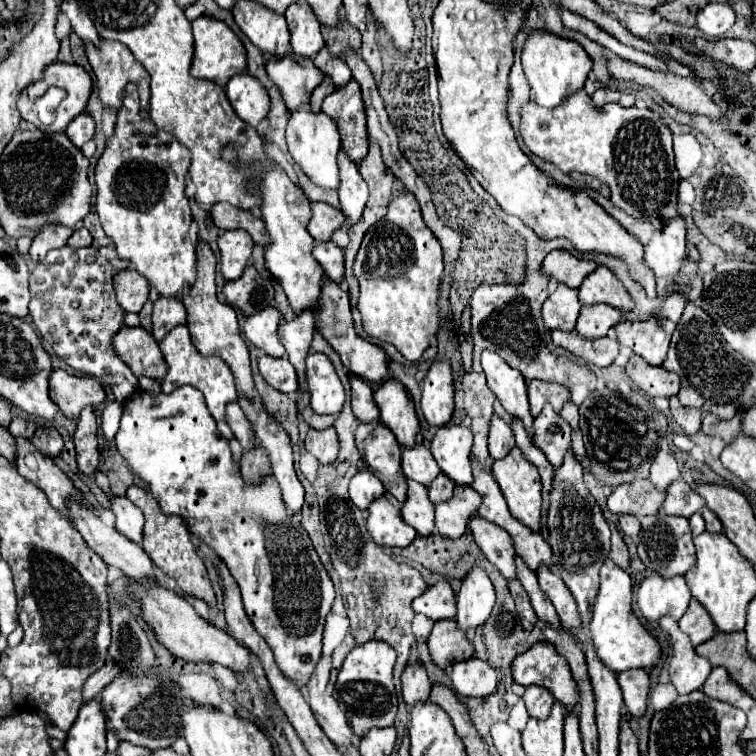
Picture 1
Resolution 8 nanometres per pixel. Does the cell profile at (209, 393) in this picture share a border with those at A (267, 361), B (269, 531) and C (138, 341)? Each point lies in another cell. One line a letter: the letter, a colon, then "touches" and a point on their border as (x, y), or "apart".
A: apart
B: touches (200, 392)
C: touches (164, 360)

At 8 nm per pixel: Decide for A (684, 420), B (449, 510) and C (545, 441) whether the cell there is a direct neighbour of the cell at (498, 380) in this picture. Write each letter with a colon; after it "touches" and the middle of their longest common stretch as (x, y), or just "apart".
A: apart
B: apart
C: touches (532, 425)

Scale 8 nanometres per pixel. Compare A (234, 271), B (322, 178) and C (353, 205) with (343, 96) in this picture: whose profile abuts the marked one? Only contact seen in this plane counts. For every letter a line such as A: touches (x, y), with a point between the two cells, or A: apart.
A: apart
B: touches (335, 125)
C: touches (347, 156)

